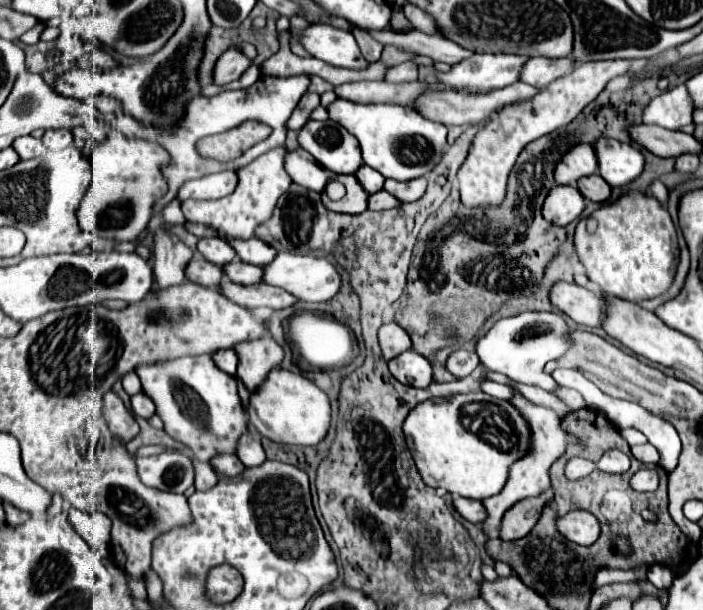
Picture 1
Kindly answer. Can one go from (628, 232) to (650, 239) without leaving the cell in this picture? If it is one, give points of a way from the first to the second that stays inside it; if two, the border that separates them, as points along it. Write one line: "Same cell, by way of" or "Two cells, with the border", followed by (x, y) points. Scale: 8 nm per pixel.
Same cell, by way of (648, 238)

